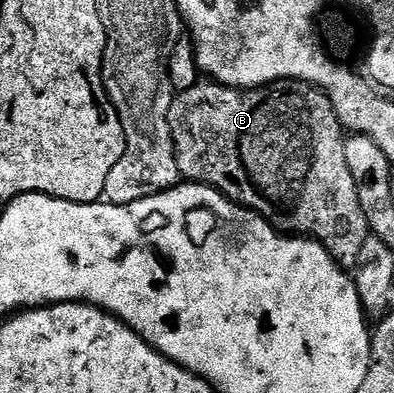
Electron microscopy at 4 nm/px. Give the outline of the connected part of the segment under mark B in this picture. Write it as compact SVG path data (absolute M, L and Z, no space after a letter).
M199 79L192 87L175 92L174 101L168 111L168 123L178 172L187 182L218 189L229 201L234 201L245 209L260 214L267 223L273 225L283 235L308 237L312 241L320 242L328 251L328 255L332 255L334 262L347 271L353 270L354 264L360 259L364 239L368 239L372 234L370 224L364 219L364 211L360 207L360 195L356 195L356 182L352 180L352 171L348 171L348 162L344 156L344 130L325 93L321 93L307 81L275 81L252 89L235 89L232 85L224 85L213 79Z

